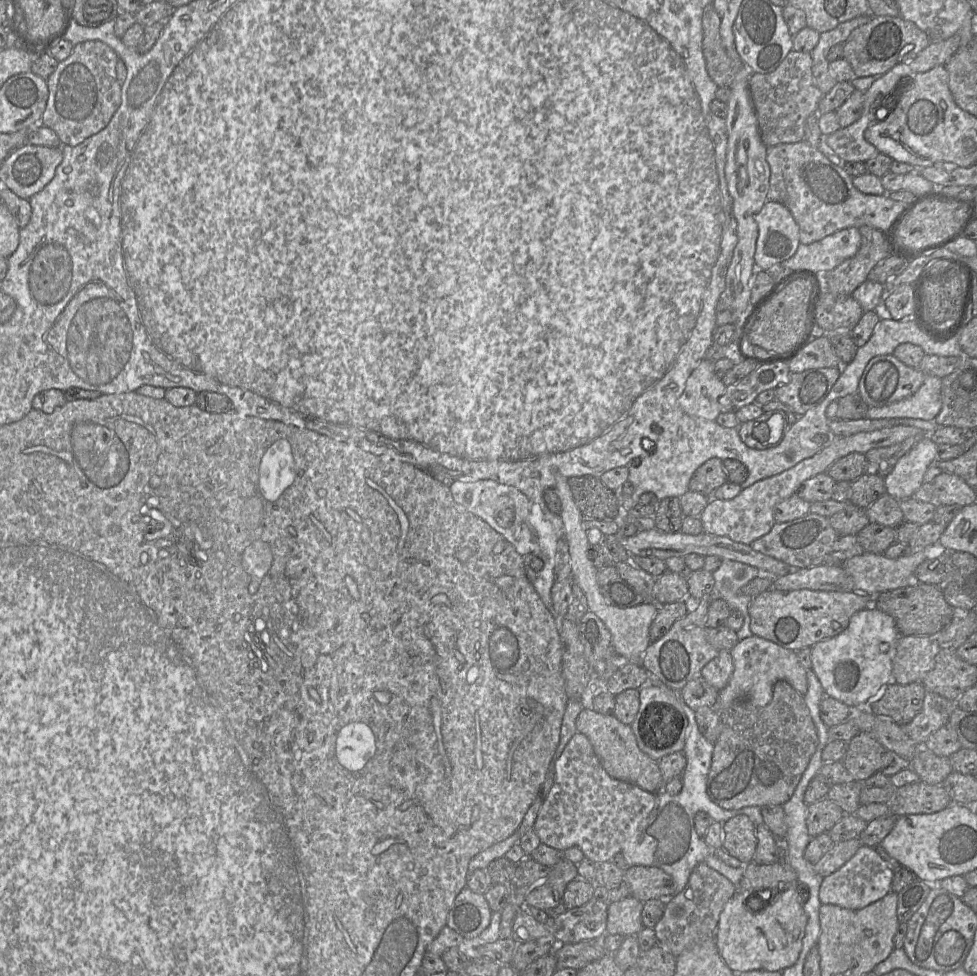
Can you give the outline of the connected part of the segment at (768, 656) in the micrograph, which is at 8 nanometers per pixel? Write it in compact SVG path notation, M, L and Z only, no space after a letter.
M752 635L738 641L730 650L733 673L727 685L719 691L717 711L725 710L739 700L749 700L755 707L765 707L773 697L773 688L778 681L788 682L804 696L808 690L807 670L801 665L797 653L761 637Z

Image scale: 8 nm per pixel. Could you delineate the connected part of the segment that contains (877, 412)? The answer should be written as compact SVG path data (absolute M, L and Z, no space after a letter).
M924 377L923 384L910 397L882 407L869 407L865 418L911 418L934 421L941 410L941 378Z

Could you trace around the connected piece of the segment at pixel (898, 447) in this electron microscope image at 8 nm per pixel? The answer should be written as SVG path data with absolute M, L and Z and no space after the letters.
M909 437L904 441L882 448L869 450L866 456L866 474L885 478L894 468L897 461L905 455L920 439Z

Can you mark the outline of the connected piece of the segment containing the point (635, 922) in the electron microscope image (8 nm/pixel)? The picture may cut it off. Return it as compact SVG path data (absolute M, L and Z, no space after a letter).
M632 896L609 903L607 934L636 936L643 928L642 910L643 902Z

